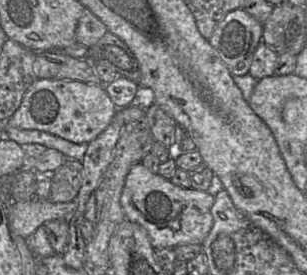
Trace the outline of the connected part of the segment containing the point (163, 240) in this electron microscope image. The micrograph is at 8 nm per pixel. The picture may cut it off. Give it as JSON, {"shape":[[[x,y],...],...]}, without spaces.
{"shape":[[[138,163],[126,176],[120,204],[127,220],[146,229],[154,249],[174,249],[180,245],[202,245],[213,225],[211,208],[214,199],[207,191],[175,185]]]}

